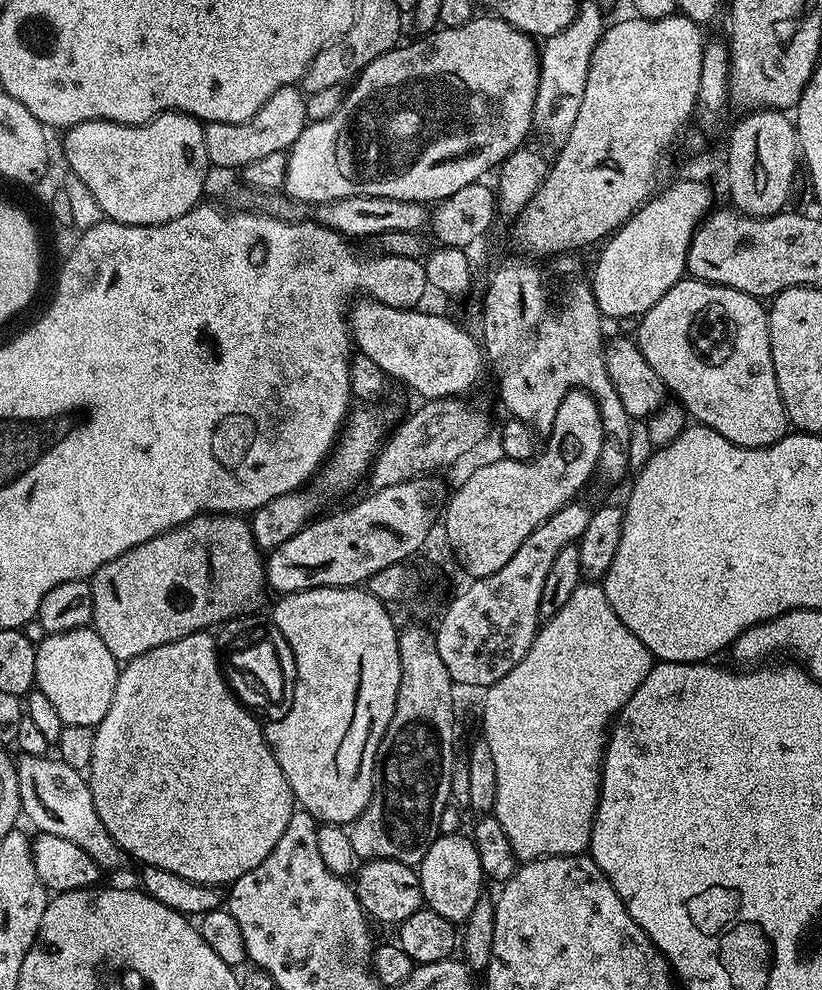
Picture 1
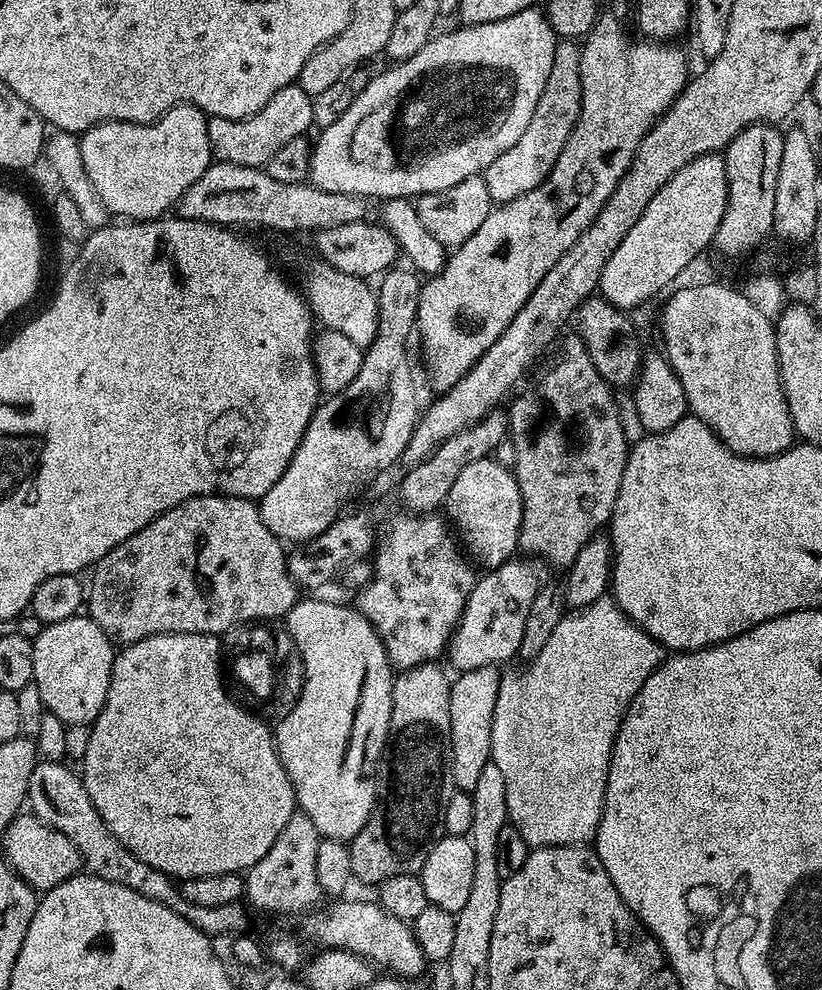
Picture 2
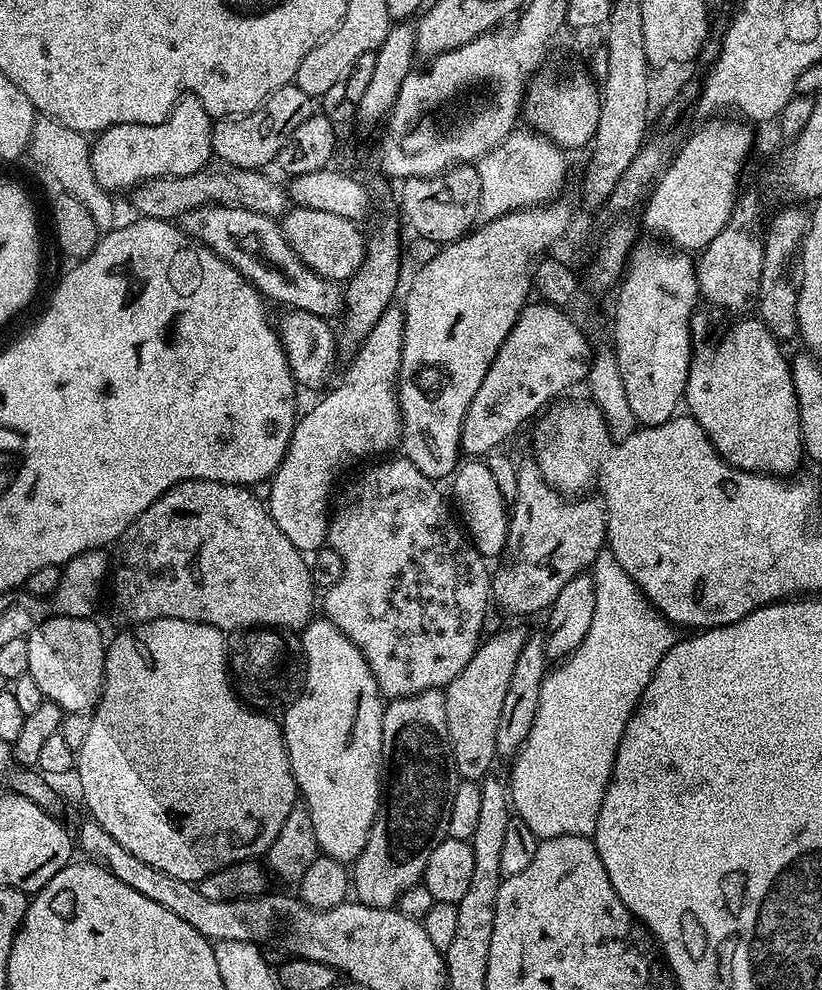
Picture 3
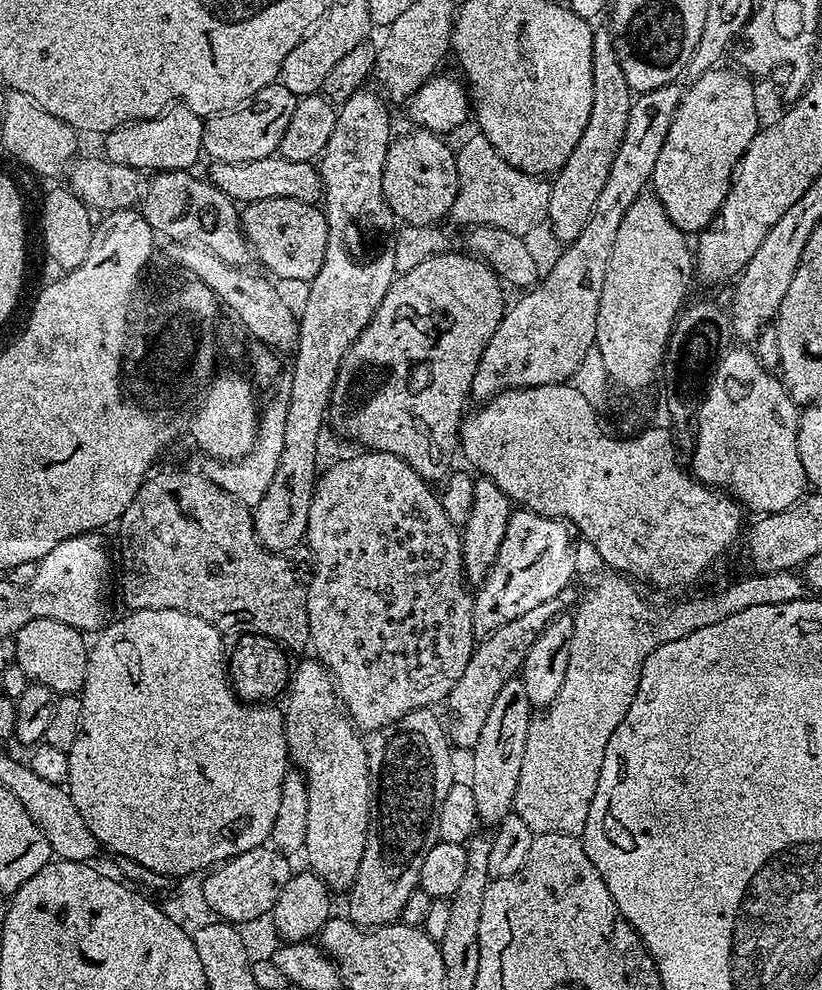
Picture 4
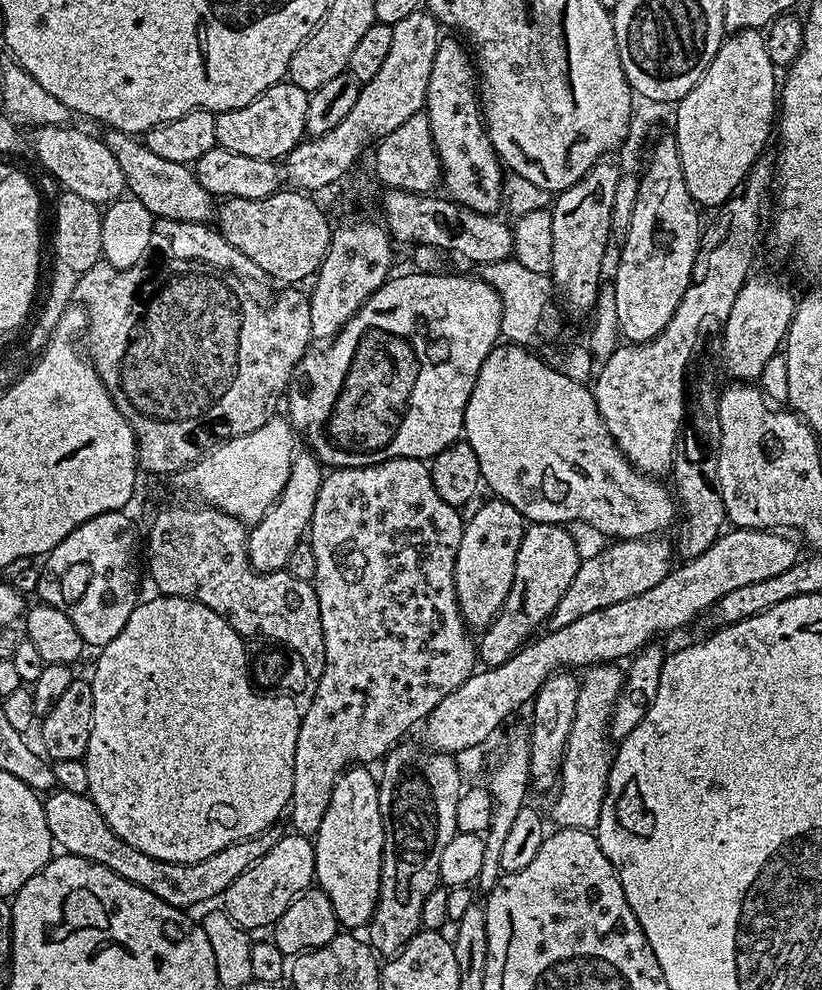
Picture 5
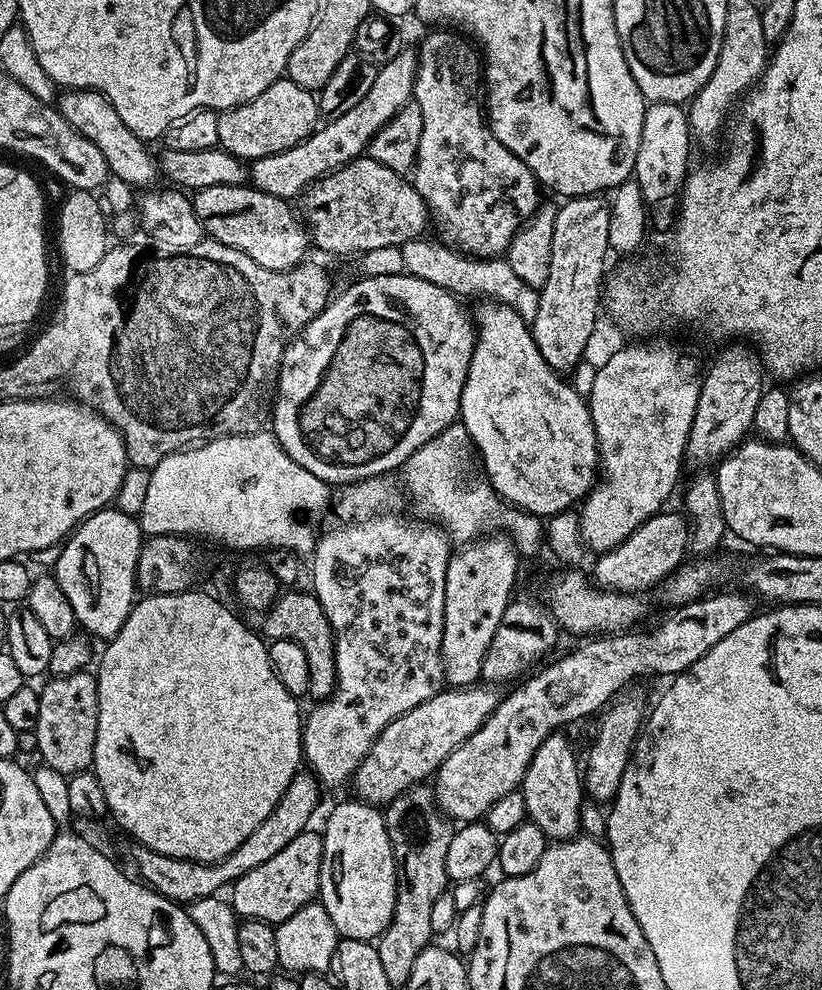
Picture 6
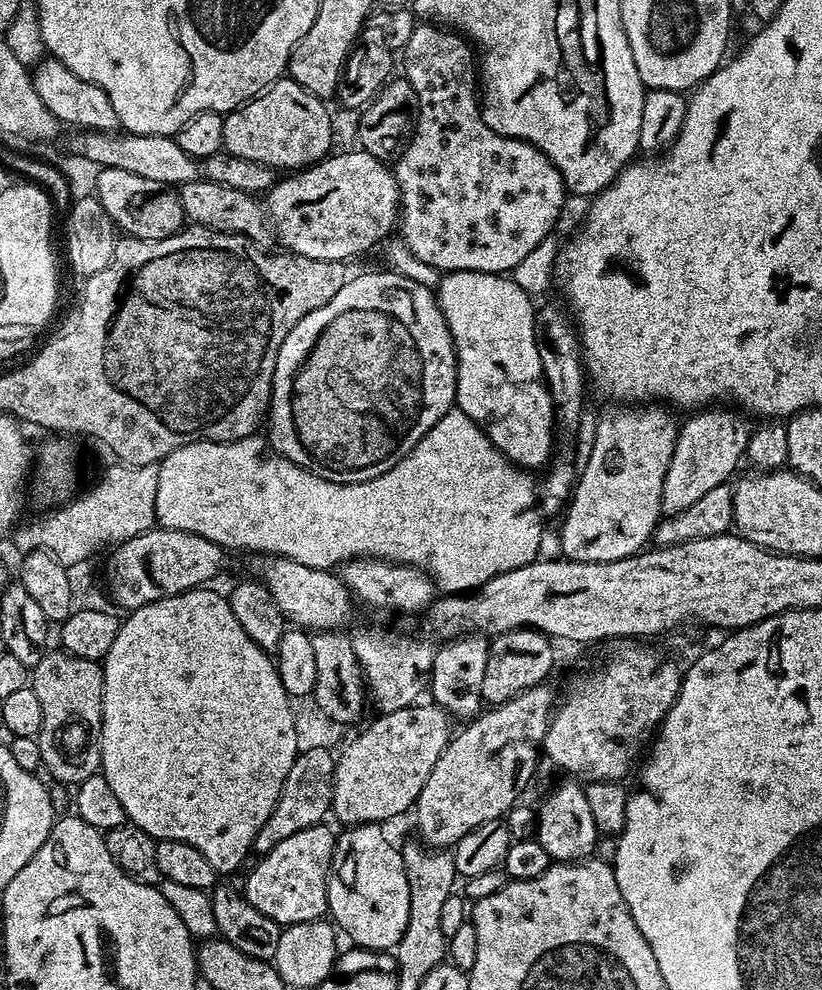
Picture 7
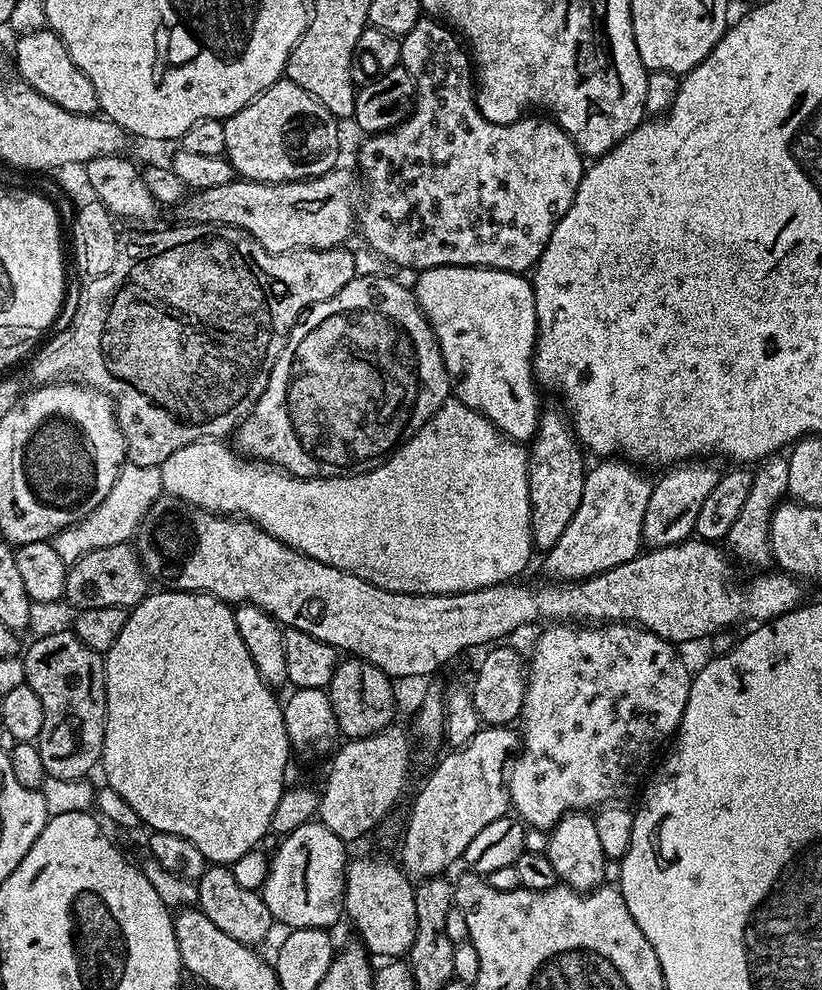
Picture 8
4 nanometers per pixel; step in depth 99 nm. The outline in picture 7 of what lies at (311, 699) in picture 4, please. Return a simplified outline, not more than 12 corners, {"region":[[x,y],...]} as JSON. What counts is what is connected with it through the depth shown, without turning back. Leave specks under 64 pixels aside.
{"region":[[379,824],[336,836],[331,923],[395,949],[410,922],[404,854]]}

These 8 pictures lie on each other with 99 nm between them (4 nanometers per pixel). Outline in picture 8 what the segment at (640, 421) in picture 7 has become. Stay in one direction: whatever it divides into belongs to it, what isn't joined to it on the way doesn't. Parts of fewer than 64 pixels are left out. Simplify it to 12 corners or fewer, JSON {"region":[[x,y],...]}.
{"region":[[620,458],[587,469],[544,568],[588,580],[642,551],[653,481]]}

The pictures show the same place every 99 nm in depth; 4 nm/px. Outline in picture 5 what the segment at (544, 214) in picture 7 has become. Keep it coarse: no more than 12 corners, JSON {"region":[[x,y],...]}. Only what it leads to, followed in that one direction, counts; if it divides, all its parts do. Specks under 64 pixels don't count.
{"region":[[434,50],[424,106],[443,191],[499,213],[506,172],[473,53]]}

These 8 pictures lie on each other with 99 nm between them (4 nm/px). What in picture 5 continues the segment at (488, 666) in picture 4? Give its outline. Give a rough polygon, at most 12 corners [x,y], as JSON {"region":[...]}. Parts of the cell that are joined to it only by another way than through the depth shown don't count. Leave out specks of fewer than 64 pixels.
{"region":[[673,541],[585,555],[547,627],[638,598],[666,578]]}

